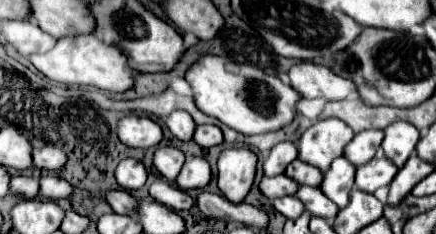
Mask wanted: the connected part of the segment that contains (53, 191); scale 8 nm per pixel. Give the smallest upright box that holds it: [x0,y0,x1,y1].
[41,176,73,200]

